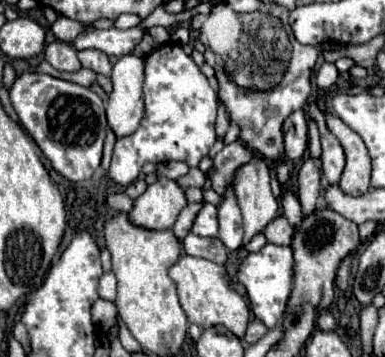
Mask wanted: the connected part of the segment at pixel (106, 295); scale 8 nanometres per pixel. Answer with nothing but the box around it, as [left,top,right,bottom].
[97,273,115,301]

